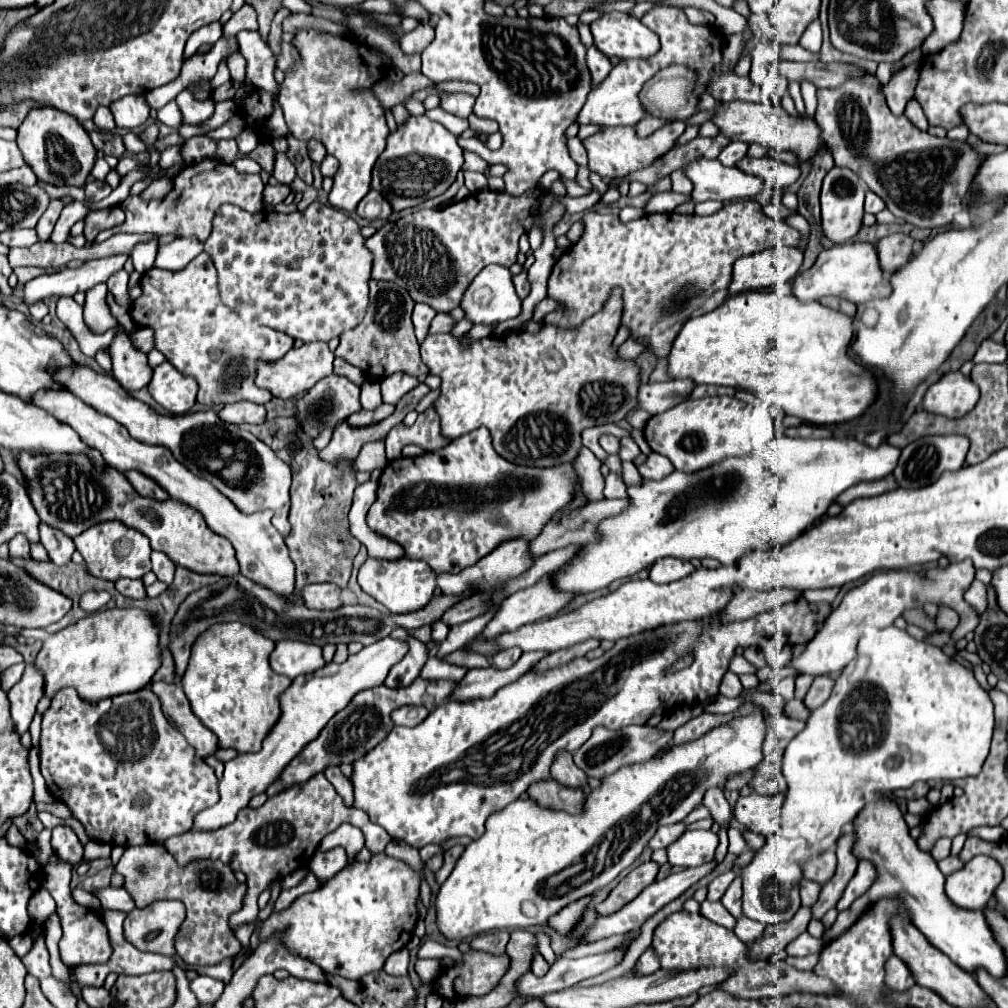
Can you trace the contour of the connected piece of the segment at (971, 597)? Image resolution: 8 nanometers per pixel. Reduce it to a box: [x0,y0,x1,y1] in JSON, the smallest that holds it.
[966,581,988,613]

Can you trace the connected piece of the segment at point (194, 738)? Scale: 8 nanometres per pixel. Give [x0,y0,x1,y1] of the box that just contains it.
[148,683,218,759]

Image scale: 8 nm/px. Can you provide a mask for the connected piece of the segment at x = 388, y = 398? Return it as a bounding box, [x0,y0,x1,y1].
[380,375,418,405]

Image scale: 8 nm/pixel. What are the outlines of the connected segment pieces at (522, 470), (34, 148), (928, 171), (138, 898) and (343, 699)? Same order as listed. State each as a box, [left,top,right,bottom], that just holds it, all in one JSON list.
[[366,427,582,575],[18,109,96,189],[816,73,980,227],[116,845,246,965],[190,639,408,831]]

